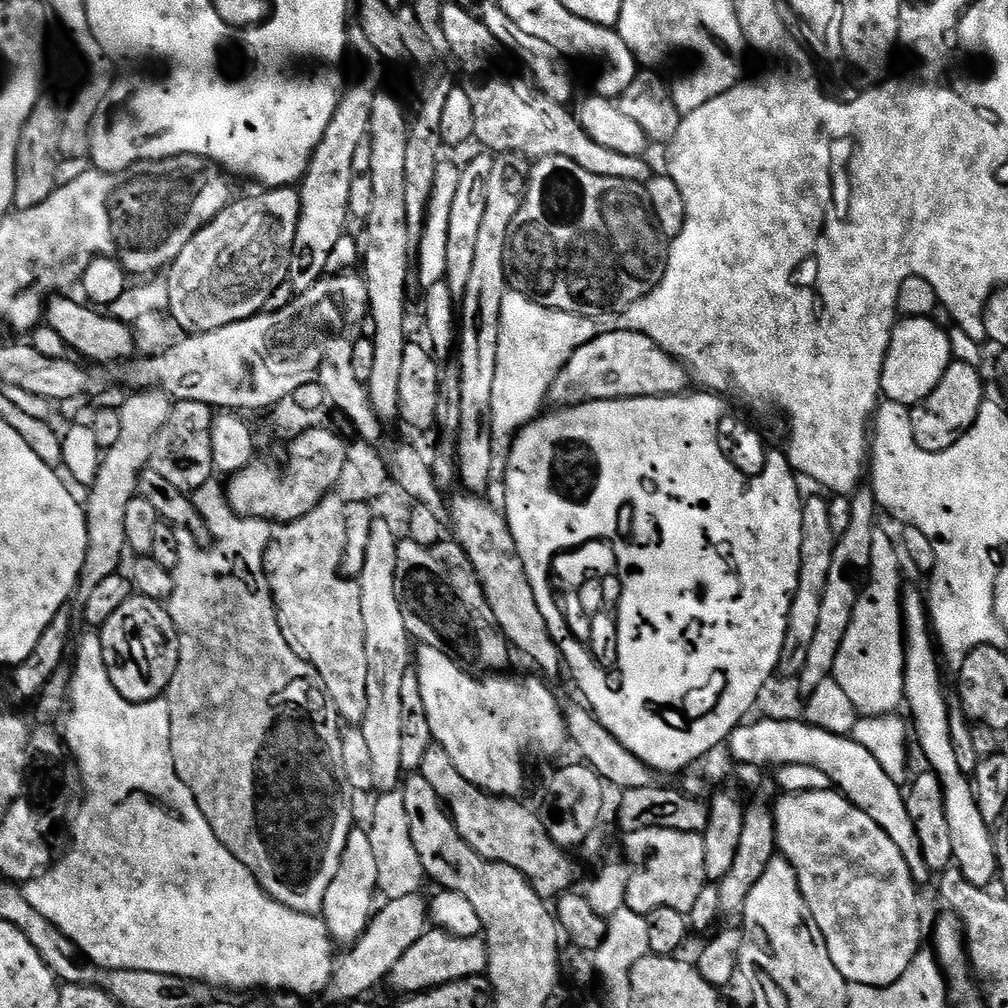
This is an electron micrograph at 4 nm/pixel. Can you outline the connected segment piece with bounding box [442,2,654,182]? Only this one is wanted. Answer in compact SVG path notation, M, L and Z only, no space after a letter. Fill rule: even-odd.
M459 2L445 3L442 30L446 33L451 55L456 55L461 66L476 79L476 85L470 88L476 122L475 139L481 140L485 149L496 154L516 152L527 158L565 156L578 162L582 170L590 170L590 174L602 174L602 178L641 182L652 179L654 169L647 164L644 156L614 154L614 150L598 146L598 142L594 142L594 138L584 132L579 119L567 112L569 109L565 105L546 98L546 94L542 94L527 75L524 77L511 72L500 57L502 48L497 44L494 34L490 34L479 15L472 14Z

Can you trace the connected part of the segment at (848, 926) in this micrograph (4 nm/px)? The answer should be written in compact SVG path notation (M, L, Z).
M838 790L789 792L774 804L776 846L794 866L838 974L849 984L890 986L923 949L920 886L890 834Z

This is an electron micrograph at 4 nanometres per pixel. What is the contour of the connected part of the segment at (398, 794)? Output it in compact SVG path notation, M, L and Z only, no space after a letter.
M403 791L380 792L376 805L372 808L372 825L367 825L370 843L374 849L378 866L378 889L385 892L388 900L406 898L406 894L414 894L426 884L422 858L418 856L418 846L410 836L410 818L406 812L406 798Z

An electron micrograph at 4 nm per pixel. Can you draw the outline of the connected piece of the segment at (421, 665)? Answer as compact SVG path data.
M424 644L421 648L419 645L415 649L414 671L422 690L426 718L430 718L433 741L441 744L446 754L454 758L454 766L458 766L460 773L471 784L478 785L485 792L519 797L524 788L524 779L528 776L528 752L544 760L552 760L564 747L569 747L568 727L561 701L556 701L555 694L543 684L545 681L539 675L516 677L488 674L477 678L469 669L453 660L443 648L432 644Z

